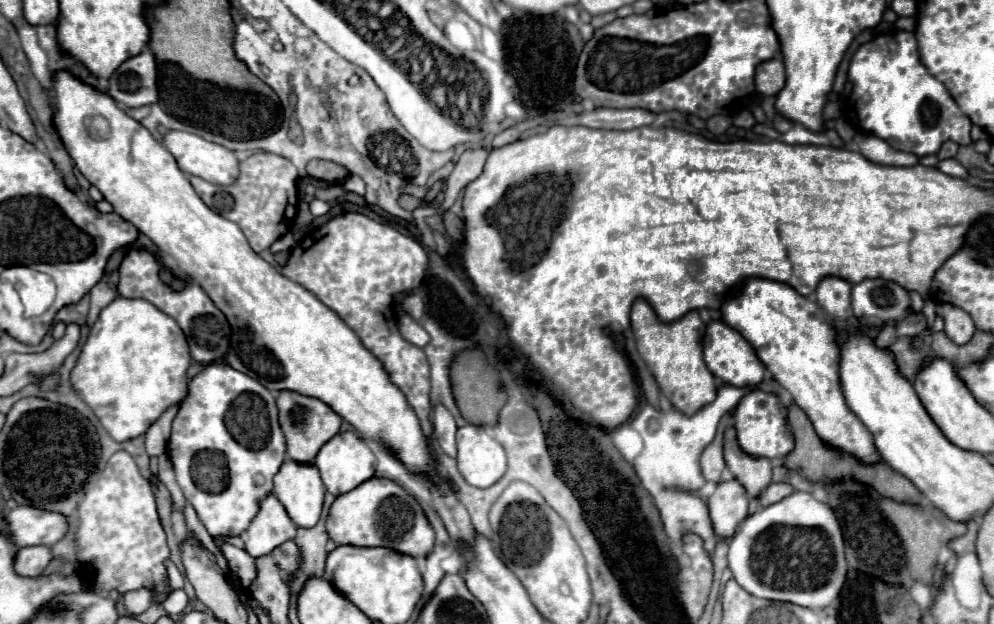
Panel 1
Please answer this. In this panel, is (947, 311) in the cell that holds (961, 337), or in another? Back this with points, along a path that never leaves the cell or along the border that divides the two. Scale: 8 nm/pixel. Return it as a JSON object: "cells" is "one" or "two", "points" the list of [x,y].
{"cells":"one","points":[[950,324]]}

